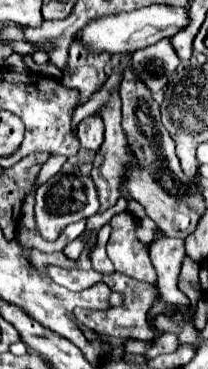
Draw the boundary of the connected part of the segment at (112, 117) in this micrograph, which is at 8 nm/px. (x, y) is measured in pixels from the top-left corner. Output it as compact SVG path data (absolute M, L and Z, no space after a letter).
M118 89L112 91L110 99L104 103L100 109L100 115L104 119L104 145L96 151L94 157L94 167L92 167L92 179L96 181L98 195L100 195L100 211L106 211L112 207L120 191L118 187L122 185L122 171L128 161L132 161L132 155L126 145L126 135L120 127L120 95Z

